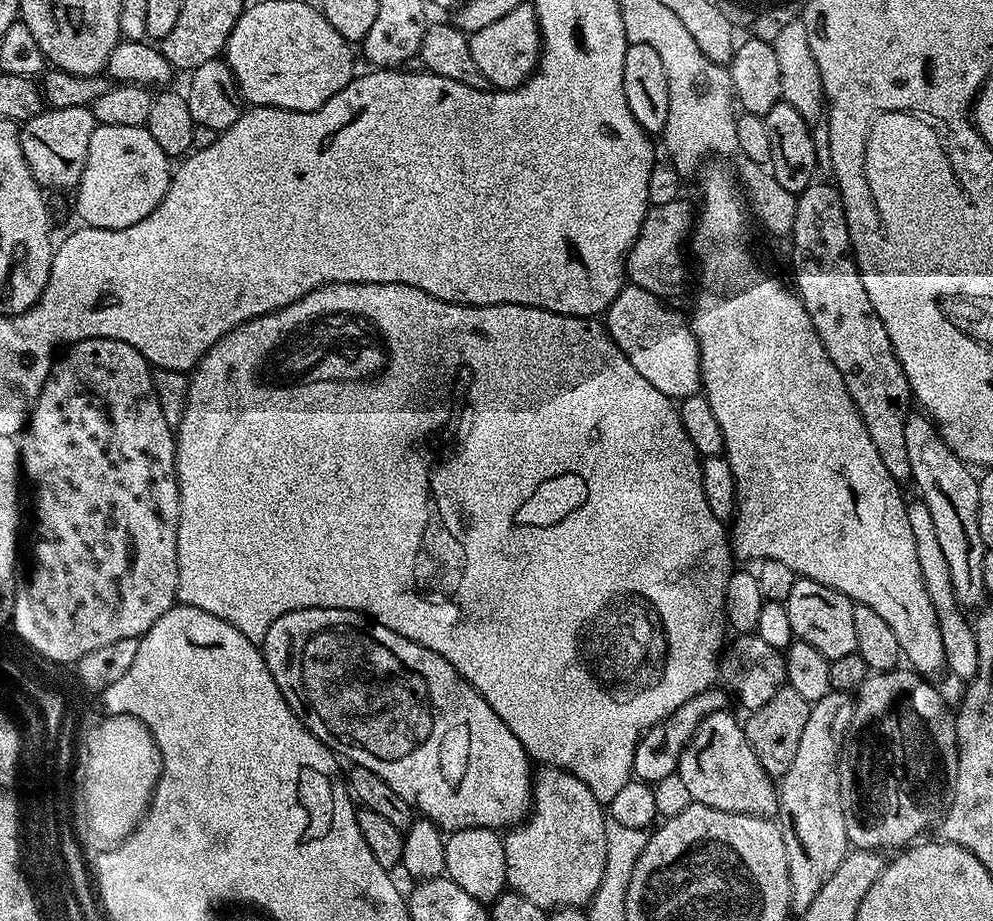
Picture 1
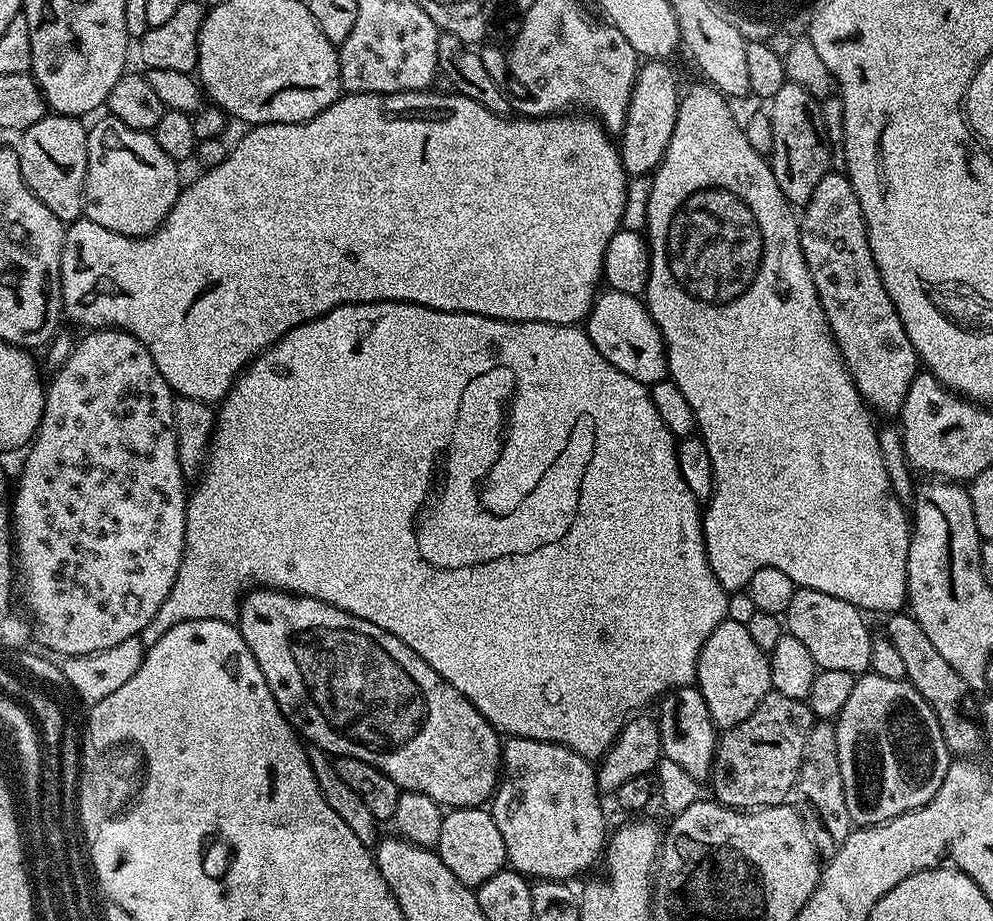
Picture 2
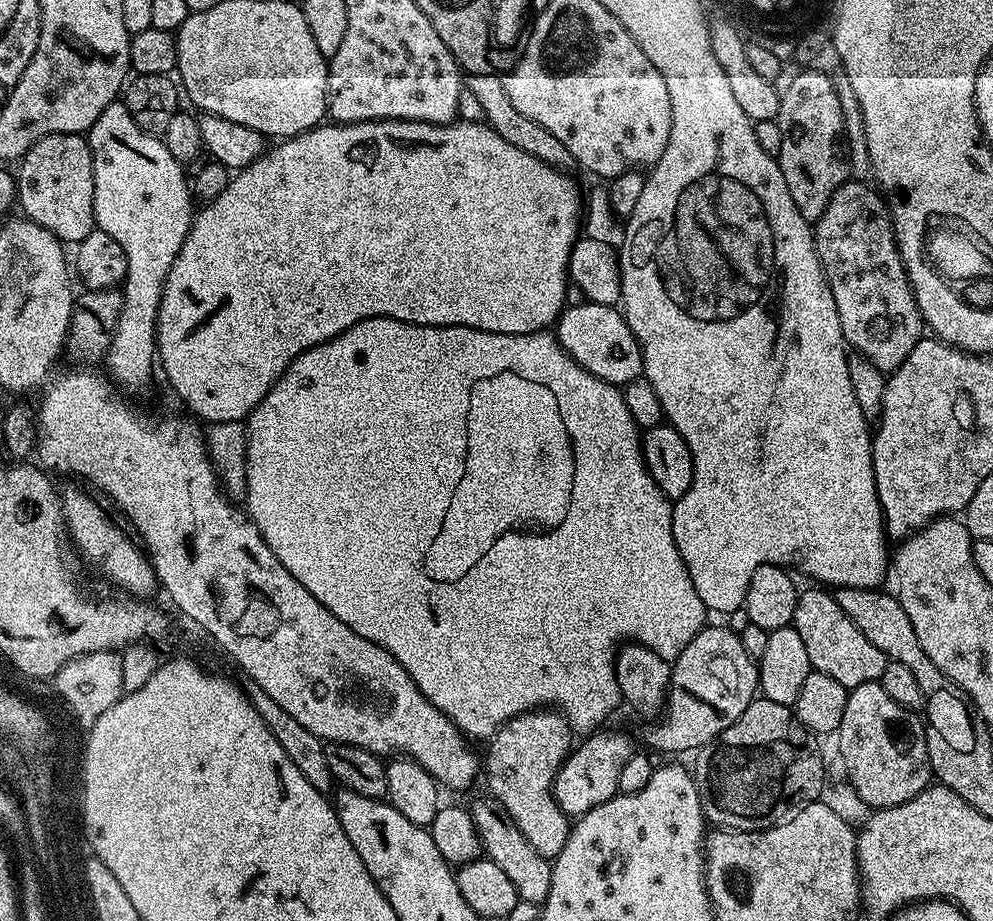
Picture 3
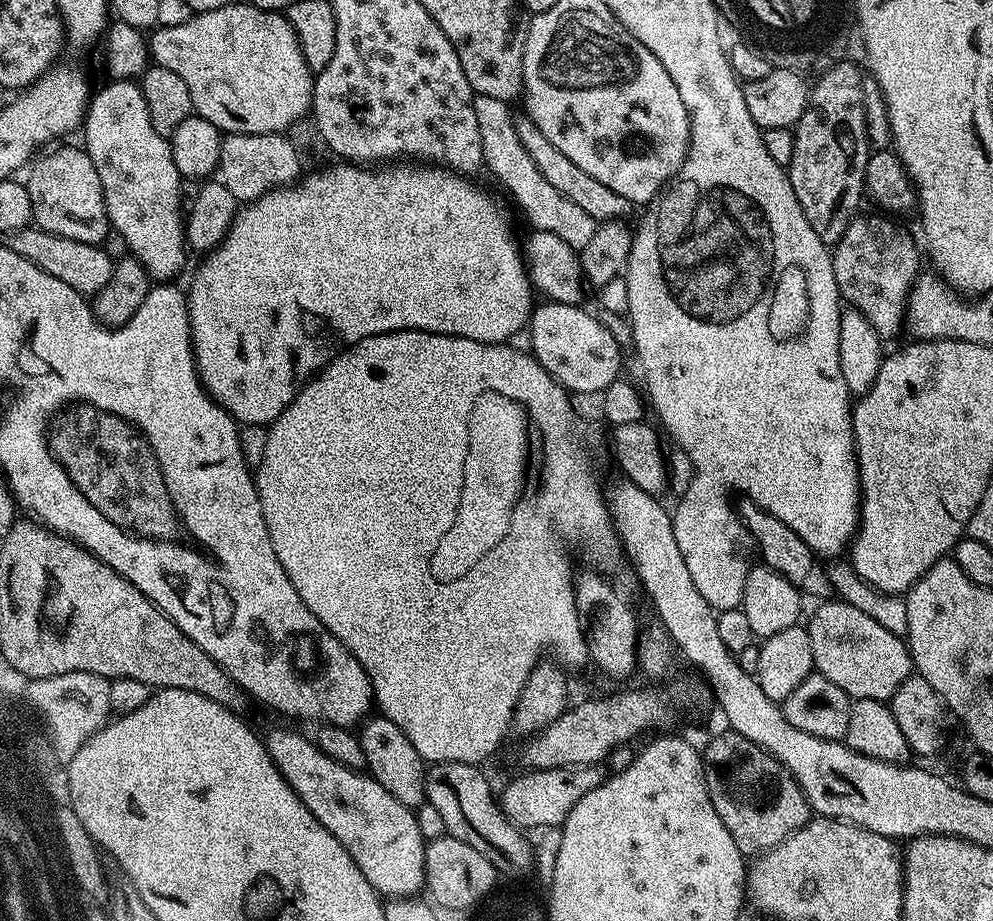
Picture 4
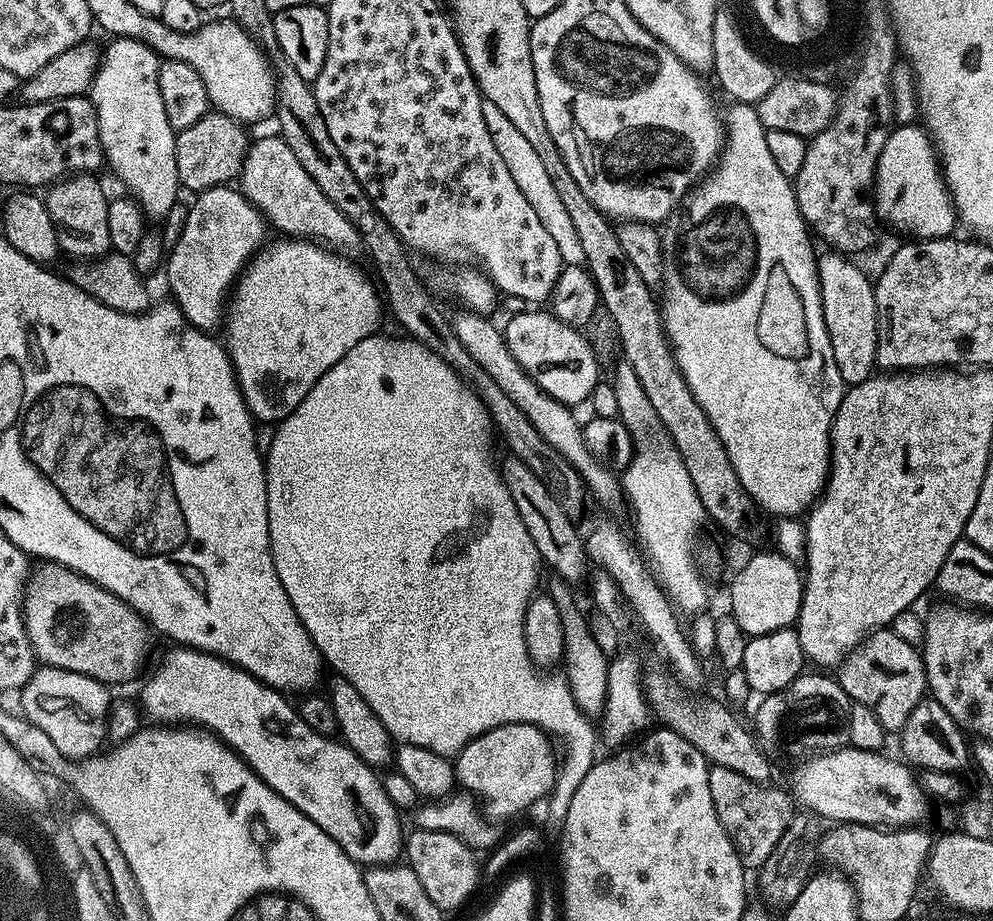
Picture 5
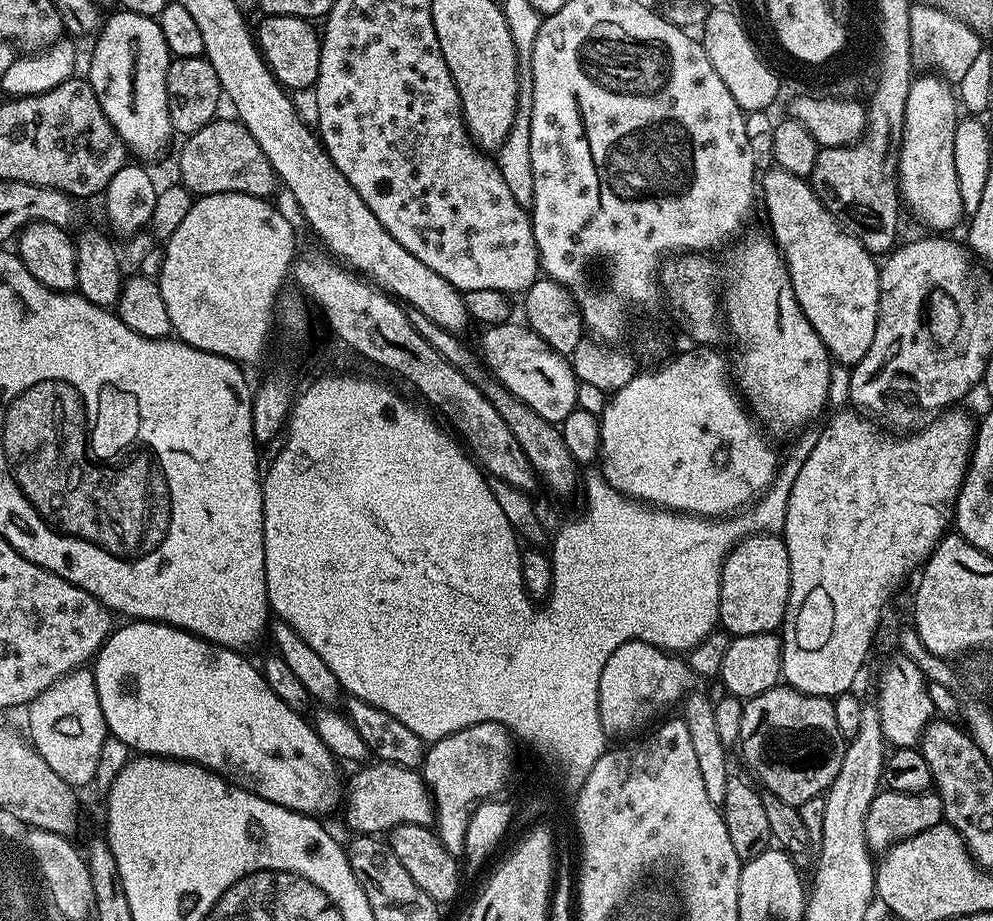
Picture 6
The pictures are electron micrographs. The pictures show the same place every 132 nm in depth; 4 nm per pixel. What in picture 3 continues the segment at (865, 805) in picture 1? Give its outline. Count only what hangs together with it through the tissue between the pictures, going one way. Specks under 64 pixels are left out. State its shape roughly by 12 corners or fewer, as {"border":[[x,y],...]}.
{"border":[[879,682],[849,691],[838,739],[869,809],[933,779],[925,721]]}

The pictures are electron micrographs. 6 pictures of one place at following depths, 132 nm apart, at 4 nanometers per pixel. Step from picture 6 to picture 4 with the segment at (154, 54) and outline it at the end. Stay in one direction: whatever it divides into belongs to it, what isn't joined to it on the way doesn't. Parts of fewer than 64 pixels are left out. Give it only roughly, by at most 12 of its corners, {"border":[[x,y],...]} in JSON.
{"border":[[136,80],[89,99],[111,231],[153,281],[184,268],[182,177]]}

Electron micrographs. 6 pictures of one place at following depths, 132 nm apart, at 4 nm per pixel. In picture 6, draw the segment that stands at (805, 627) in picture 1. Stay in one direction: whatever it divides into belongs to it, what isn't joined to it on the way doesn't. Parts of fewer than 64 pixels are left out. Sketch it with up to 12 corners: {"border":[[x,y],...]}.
{"border":[[894,654],[874,707],[893,749],[915,748],[934,719],[928,680]]}

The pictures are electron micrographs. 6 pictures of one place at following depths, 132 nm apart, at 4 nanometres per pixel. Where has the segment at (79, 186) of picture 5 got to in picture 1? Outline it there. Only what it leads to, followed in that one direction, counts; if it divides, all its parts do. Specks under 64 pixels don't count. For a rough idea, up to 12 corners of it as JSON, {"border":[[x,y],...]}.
{"border":[[91,107],[23,121],[20,145],[41,189],[75,189],[86,166]]}

